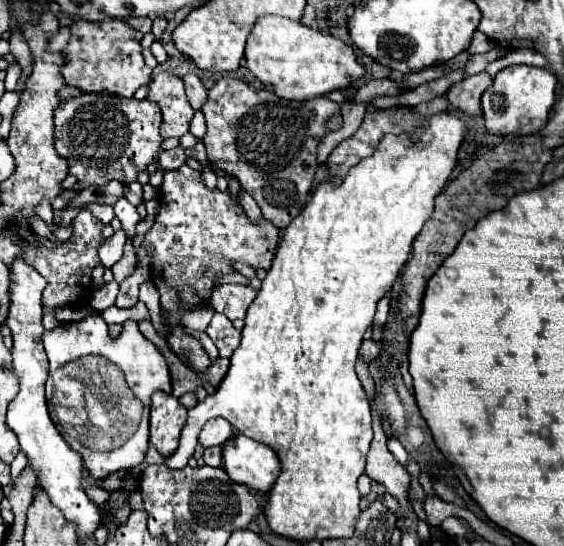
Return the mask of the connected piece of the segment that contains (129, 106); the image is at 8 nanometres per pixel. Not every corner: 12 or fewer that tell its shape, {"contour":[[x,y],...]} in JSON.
{"contour":[[111,93],[63,99],[55,149],[85,187],[137,181],[161,109]]}

